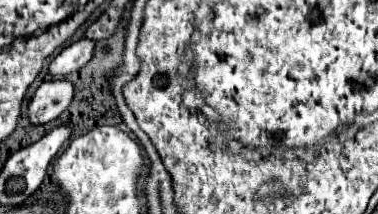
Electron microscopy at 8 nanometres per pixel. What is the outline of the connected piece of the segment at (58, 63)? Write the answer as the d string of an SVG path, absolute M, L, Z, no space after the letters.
M81 38L69 44L67 48L63 48L51 60L49 72L53 74L53 78L65 78L71 72L77 72L79 68L83 68L93 58L93 50L95 50L95 42L91 38Z

